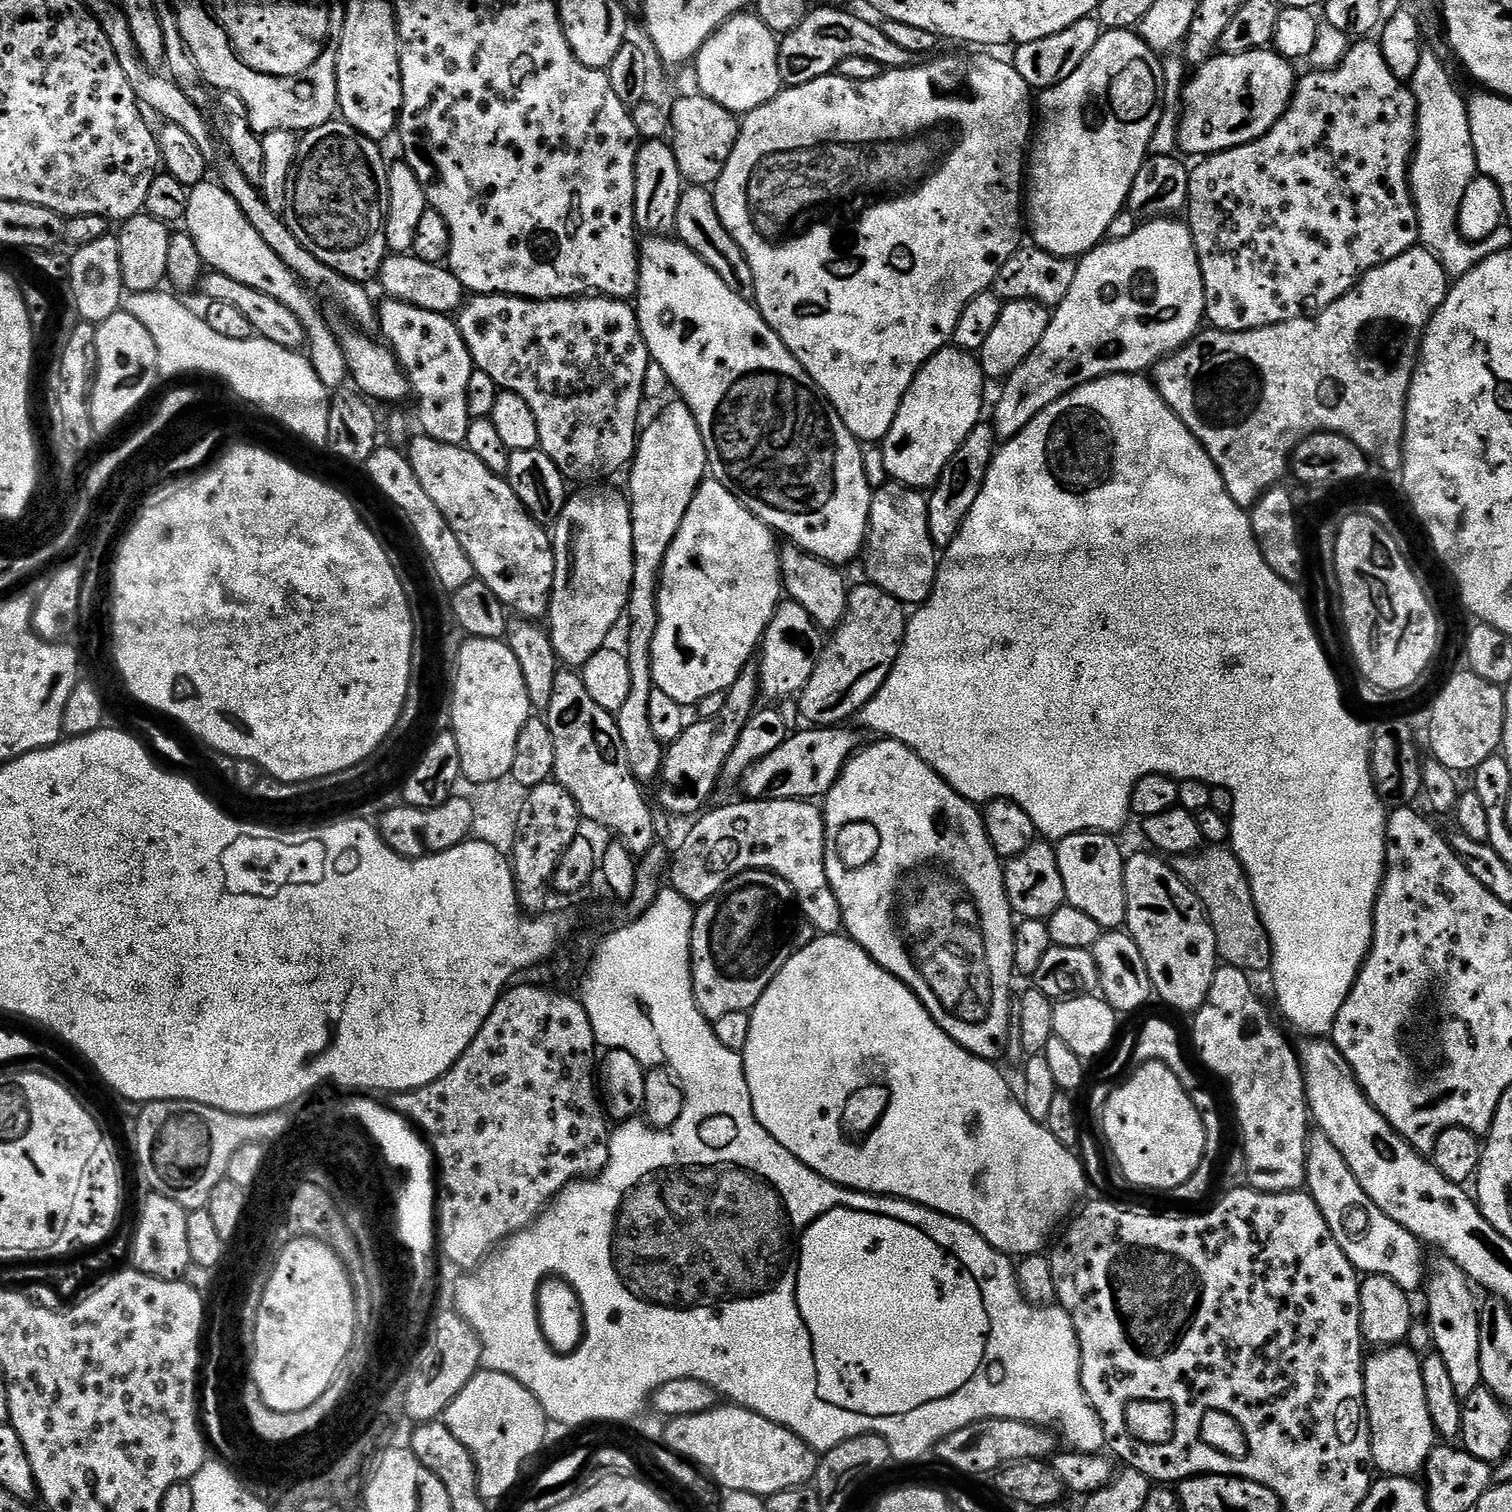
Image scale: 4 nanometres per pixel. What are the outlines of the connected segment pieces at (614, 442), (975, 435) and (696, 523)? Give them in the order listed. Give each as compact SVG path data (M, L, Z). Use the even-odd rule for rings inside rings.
M476 294L459 309L458 323L462 338L472 355L473 365L479 371L490 374L490 378L494 378L494 382L501 390L518 394L518 398L522 398L522 402L526 402L526 406L530 406L530 410L538 422L539 448L547 454L550 462L554 462L554 466L558 466L558 470L564 475L565 480L569 482L577 480L580 486L588 486L593 482L607 481L604 480L607 476L612 476L615 472L620 471L623 473L631 465L632 458L636 455L638 429L641 427L640 403L645 403L646 400L644 383L650 357L646 342L642 338L642 330L636 317L635 307L628 300L613 300L611 296L599 294L589 294L570 300L525 300L523 296Z
M981 422L970 430L966 442L950 458L950 462L942 470L940 481L931 489L927 497L929 536L935 547L947 550L960 532L965 518L970 514L970 506L978 502L978 494L982 494L982 486L986 482L986 474L992 465L992 457L998 447L996 429L991 423Z
M711 478L700 485L660 571L660 617L652 647L652 682L659 692L670 694L679 704L696 706L710 694L727 692L734 678L757 655L764 631L782 603L780 548L776 540L777 533L761 522L729 488Z

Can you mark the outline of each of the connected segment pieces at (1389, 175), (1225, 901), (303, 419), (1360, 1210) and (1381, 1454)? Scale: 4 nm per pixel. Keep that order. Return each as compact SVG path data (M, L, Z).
M1360 38L1349 47L1348 52L1342 58L1336 68L1326 69L1324 71L1308 70L1308 73L1301 75L1296 81L1296 92L1292 95L1292 101L1288 104L1288 109L1284 111L1284 116L1274 127L1262 138L1258 138L1249 144L1243 144L1237 148L1231 148L1225 152L1213 152L1211 156L1203 157L1199 161L1197 168L1193 167L1188 174L1188 207L1186 209L1186 223L1188 229L1192 232L1194 246L1198 254L1198 262L1202 270L1202 282L1204 283L1204 314L1207 323L1213 329L1221 332L1249 332L1255 328L1265 328L1274 326L1282 322L1290 322L1301 318L1311 318L1324 308L1331 306L1338 298L1342 298L1350 289L1356 286L1356 281L1361 276L1365 276L1370 270L1374 270L1379 264L1390 262L1398 258L1403 252L1409 252L1417 247L1420 240L1420 217L1416 215L1416 201L1412 199L1412 189L1410 187L1410 165L1412 163L1412 154L1416 150L1416 109L1418 105L1416 99L1412 97L1411 87L1394 74L1390 74L1390 66L1386 66L1386 58L1382 58L1382 50L1379 43L1372 38Z
M1204 846L1191 856L1171 857L1170 863L1178 878L1182 878L1194 894L1198 894L1202 906L1208 911L1216 939L1215 955L1224 964L1240 968L1243 972L1267 973L1272 967L1272 943L1254 906L1248 876L1231 847Z
M157 290L155 292L134 292L127 297L126 311L134 314L146 330L150 330L150 338L154 338L156 347L156 371L161 377L180 376L183 372L209 372L217 376L220 382L232 381L236 389L243 393L248 400L259 402L268 408L269 412L275 413L283 421L295 428L303 440L308 440L312 446L324 446L328 443L328 401L330 389L318 378L312 361L303 351L283 348L278 342L253 338L251 340L235 341L232 338L224 338L217 331L212 330L207 324L205 317L198 314L195 316L182 301L179 295L171 291Z
M1316 1130L1309 1135L1306 1150L1306 1191L1314 1198L1326 1226L1334 1234L1342 1254L1350 1258L1356 1271L1367 1276L1381 1276L1396 1283L1406 1293L1421 1291L1426 1280L1425 1249L1413 1232L1406 1230L1394 1218L1390 1218L1362 1190L1358 1178L1346 1166L1346 1158L1338 1154L1338 1146L1326 1138L1326 1134Z
M1387 1346L1364 1361L1364 1405L1368 1407L1368 1426L1372 1429L1372 1463L1384 1476L1416 1478L1424 1471L1427 1458L1437 1443L1436 1427L1432 1425L1426 1406L1426 1386L1422 1382L1421 1357L1407 1346Z

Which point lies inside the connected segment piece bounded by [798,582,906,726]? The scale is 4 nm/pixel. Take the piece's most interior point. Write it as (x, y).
(854, 662)

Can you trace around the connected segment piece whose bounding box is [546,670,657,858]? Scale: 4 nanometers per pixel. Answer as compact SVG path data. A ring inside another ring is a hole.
M560 670L557 671L554 678L554 692L550 694L550 702L546 709L546 719L550 726L550 734L554 734L554 766L556 767L554 773L555 783L562 785L570 794L570 798L574 798L574 802L578 806L581 817L585 821L588 820L592 824L601 824L604 828L609 828L613 832L615 839L621 844L624 844L629 852L636 858L643 857L644 853L649 852L652 847L657 843L656 840L656 824L652 821L652 812L648 809L648 800L644 797L641 781L636 779L636 776L630 770L630 766L626 762L626 750L622 746L622 734L616 725L616 717L611 712L602 710L602 706L598 706L598 702L594 702L594 698L590 698L590 690L586 690L584 685L583 675L576 670Z

